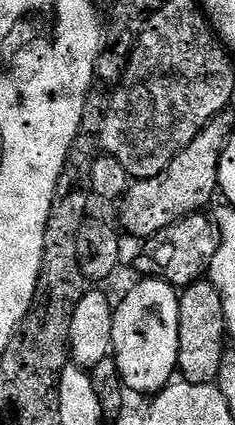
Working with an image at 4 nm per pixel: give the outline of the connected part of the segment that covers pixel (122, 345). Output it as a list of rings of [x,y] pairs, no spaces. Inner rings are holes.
[[[144,277],[139,281],[141,283],[121,303],[115,304],[112,355],[120,370],[120,379],[129,392],[159,393],[173,382],[178,371],[180,296],[177,288],[161,279]]]

